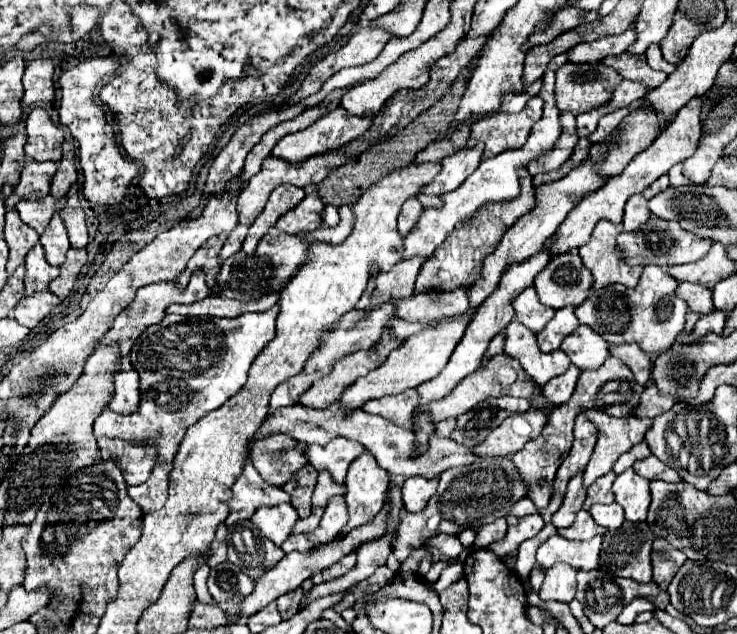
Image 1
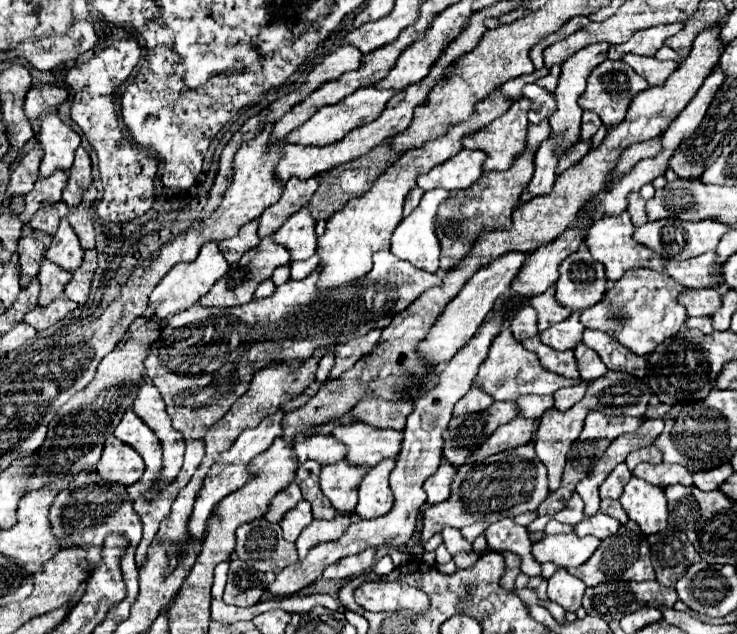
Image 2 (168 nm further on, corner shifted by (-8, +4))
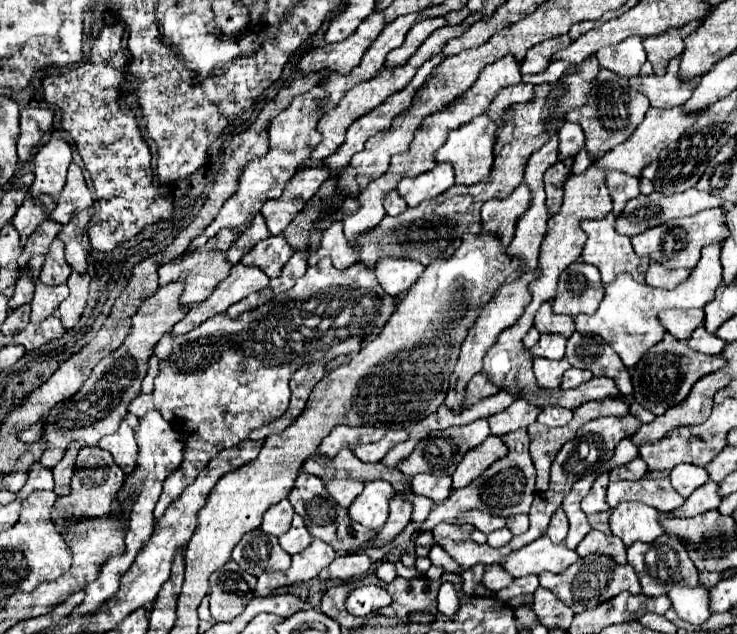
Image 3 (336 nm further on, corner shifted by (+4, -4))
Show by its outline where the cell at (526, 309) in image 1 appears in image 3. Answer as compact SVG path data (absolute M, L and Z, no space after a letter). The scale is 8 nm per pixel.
M546 302L546 304L540 306L540 310L536 314L534 328L538 328L540 334L562 334L562 336L570 338L572 332L574 332L574 318L554 314L552 306Z

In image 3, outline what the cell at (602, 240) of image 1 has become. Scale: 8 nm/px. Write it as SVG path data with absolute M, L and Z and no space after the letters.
M608 214L608 216L600 218L600 220L584 220L580 226L588 234L588 240L586 240L586 246L584 246L584 252L582 252L582 260L586 264L596 266L600 270L602 284L614 282L614 278L618 274L622 274L622 272L632 274L632 278L636 282L644 282L650 258L648 256L642 256L642 258L636 256L636 252L634 252L634 248L630 244L630 238L616 232L616 228L614 228L614 214Z

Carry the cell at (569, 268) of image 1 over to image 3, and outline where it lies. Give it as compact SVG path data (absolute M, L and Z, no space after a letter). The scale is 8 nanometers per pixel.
M582 260L570 264L558 280L558 296L552 300L552 310L556 314L570 314L570 316L578 316L578 314L592 314L596 312L600 300L604 296L604 284L600 282L600 274L596 268L592 268L590 264L584 264Z

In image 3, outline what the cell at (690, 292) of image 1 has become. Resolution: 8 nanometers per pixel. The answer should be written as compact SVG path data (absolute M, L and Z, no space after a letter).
M662 310L658 320L674 338L688 340L688 336L704 324L704 310Z

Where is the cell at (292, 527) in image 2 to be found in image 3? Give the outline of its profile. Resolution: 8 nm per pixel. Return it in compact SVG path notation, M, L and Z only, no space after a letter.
M296 514L294 520L292 520L292 528L290 528L284 536L280 536L278 540L280 540L280 546L282 546L288 554L298 554L298 552L302 552L302 550L312 542L312 536L310 536L310 532L306 530L302 518Z

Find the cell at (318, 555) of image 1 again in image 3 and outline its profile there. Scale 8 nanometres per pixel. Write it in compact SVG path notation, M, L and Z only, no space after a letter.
M396 494L396 500L392 500L390 504L390 518L384 524L382 530L376 532L376 538L372 540L378 546L390 544L410 522L410 514L412 514L412 506L408 504L408 500L404 500L402 494Z

